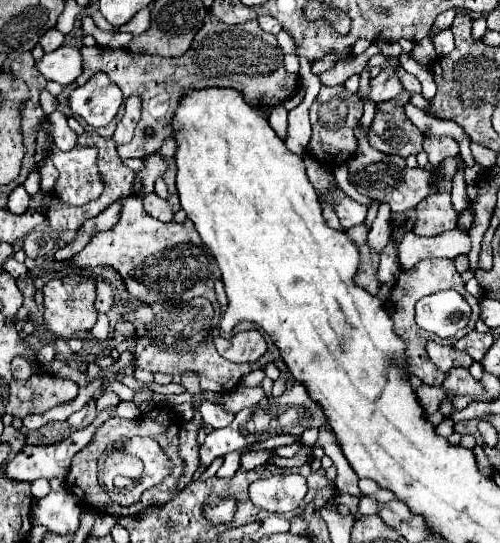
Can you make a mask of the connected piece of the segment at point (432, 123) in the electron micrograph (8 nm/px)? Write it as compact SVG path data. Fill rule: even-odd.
M411 103L405 107L405 113L425 135L451 135L459 143L460 155L467 167L475 165L475 159L469 148L469 140L465 138L464 129L453 121L429 117Z

